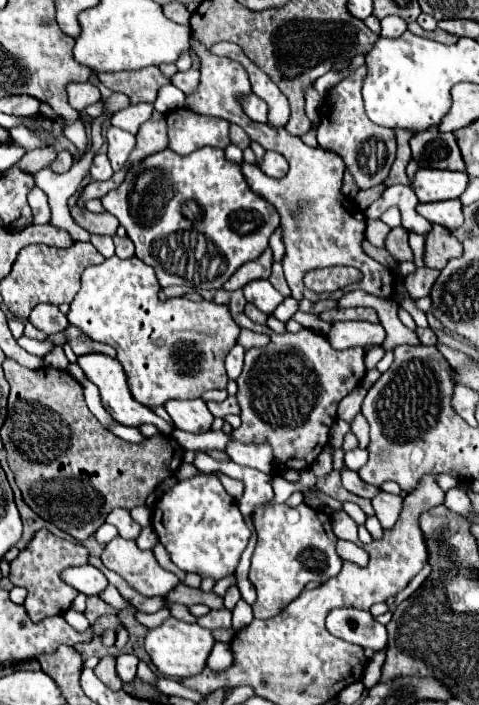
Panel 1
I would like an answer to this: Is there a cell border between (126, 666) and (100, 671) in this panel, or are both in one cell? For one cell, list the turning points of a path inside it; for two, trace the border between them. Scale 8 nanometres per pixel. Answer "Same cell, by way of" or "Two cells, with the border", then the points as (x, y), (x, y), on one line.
Two cells, with the border (115, 658), (116, 673), (118, 674), (118, 677), (120, 678), (120, 681), (123, 685)

